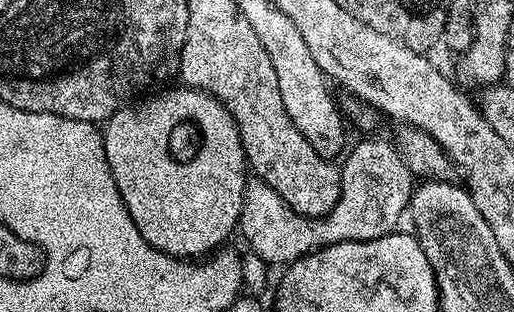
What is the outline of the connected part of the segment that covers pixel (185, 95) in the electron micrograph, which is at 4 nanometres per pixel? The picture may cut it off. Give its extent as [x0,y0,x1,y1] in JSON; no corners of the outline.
[102,86,249,258]

